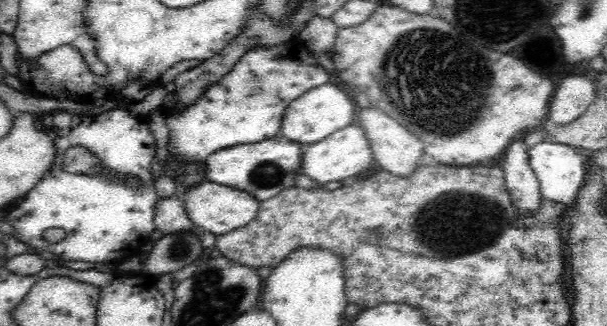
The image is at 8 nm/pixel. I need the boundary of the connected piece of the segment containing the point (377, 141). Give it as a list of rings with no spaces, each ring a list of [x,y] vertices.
[[[373,108],[356,114],[355,123],[363,127],[373,158],[381,164],[383,171],[395,176],[411,176],[417,168],[420,168],[419,158],[423,156],[423,142],[417,136],[413,136],[409,130],[405,130],[399,122],[391,120],[389,116]]]

